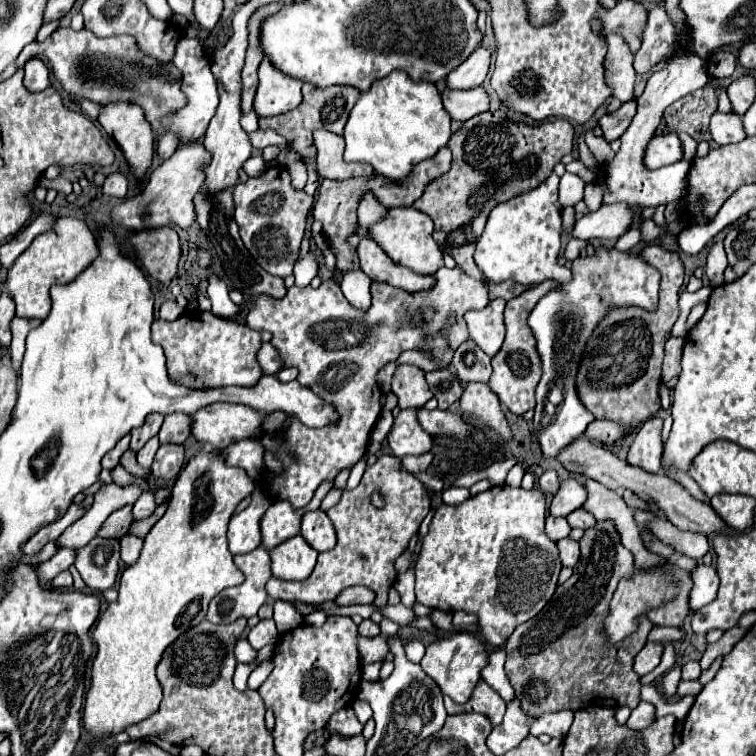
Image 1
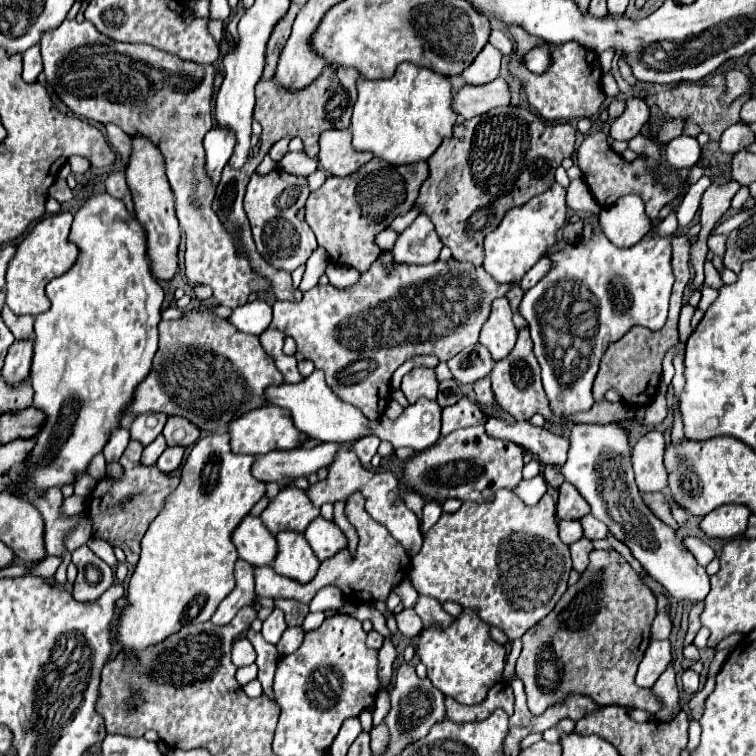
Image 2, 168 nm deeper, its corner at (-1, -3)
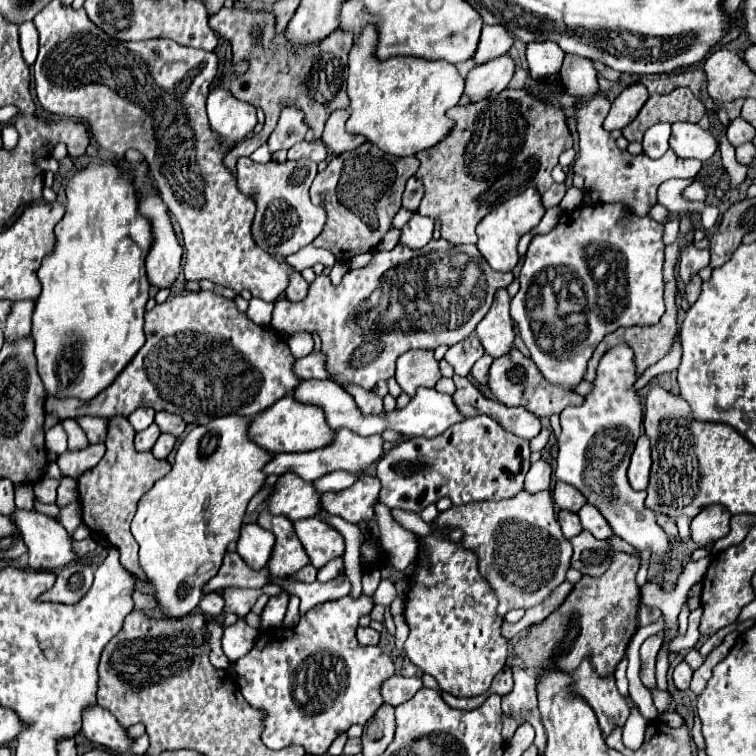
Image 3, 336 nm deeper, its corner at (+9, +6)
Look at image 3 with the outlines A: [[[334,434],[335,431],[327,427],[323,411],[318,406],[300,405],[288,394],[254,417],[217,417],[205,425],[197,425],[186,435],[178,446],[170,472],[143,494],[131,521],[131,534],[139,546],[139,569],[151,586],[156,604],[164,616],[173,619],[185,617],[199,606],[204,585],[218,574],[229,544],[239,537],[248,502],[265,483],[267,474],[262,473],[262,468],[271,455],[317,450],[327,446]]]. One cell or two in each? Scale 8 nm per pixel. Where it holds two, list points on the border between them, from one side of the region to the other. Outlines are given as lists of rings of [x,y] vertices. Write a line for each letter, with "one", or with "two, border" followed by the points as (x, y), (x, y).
A: two, border (250, 418), (246, 429), (247, 436), (270, 455)

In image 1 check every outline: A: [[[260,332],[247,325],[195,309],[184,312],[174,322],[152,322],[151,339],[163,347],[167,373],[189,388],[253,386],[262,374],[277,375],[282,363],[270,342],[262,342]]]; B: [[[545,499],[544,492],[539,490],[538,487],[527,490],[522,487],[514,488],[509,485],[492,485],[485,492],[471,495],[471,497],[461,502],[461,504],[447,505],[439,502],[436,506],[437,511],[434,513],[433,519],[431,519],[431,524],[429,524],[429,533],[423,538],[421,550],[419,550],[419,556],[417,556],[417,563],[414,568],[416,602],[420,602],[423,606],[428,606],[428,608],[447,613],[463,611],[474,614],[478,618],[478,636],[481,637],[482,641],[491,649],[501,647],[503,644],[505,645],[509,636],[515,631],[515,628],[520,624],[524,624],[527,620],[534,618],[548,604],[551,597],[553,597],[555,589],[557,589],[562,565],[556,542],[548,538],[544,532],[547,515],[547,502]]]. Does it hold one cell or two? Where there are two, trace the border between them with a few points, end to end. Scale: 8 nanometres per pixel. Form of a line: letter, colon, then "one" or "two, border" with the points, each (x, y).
A: two, border (262, 342), (258, 347), (255, 359), (263, 373)
B: one

